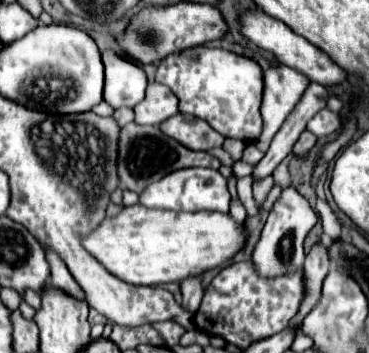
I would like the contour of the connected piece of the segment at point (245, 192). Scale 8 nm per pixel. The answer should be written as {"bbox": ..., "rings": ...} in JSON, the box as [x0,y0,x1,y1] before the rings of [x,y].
{"bbox":[238,177,258,217],"rings":[[[250,177],[238,179],[238,197],[240,197],[242,205],[244,205],[246,211],[248,211],[248,217],[252,217],[252,215],[258,213],[256,201],[254,201],[254,197],[252,197],[252,179],[250,179]]]}

